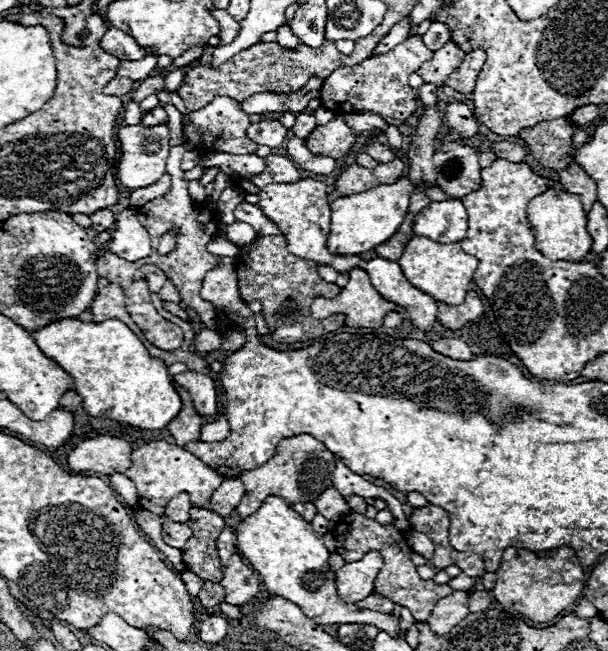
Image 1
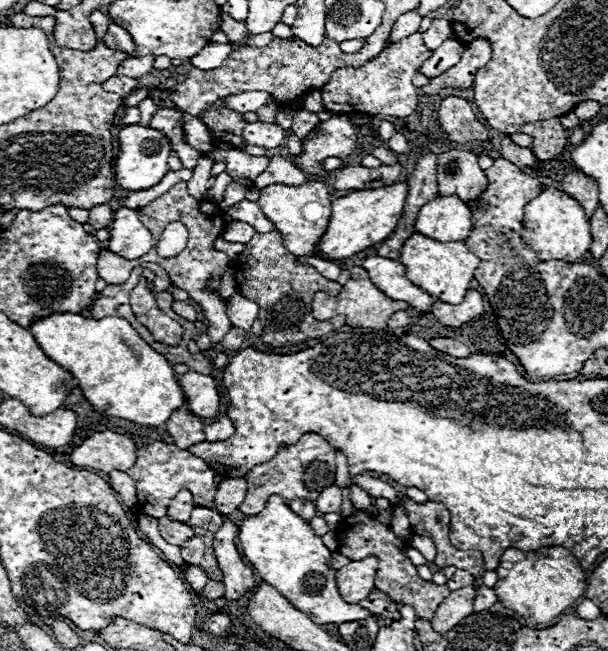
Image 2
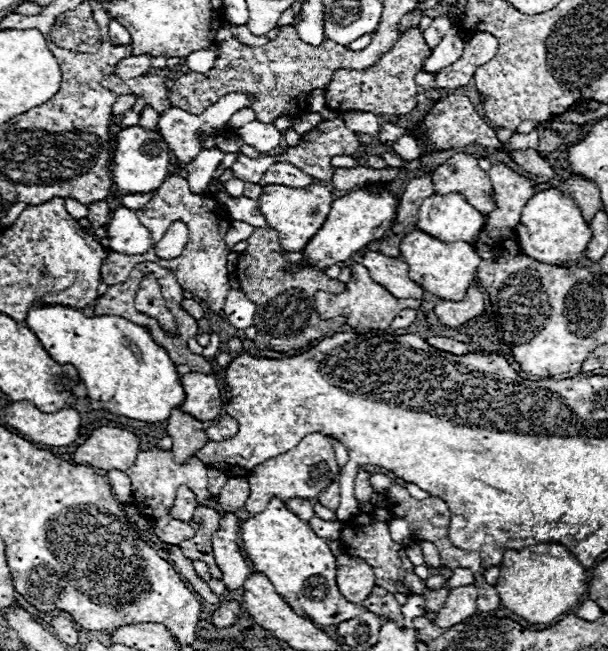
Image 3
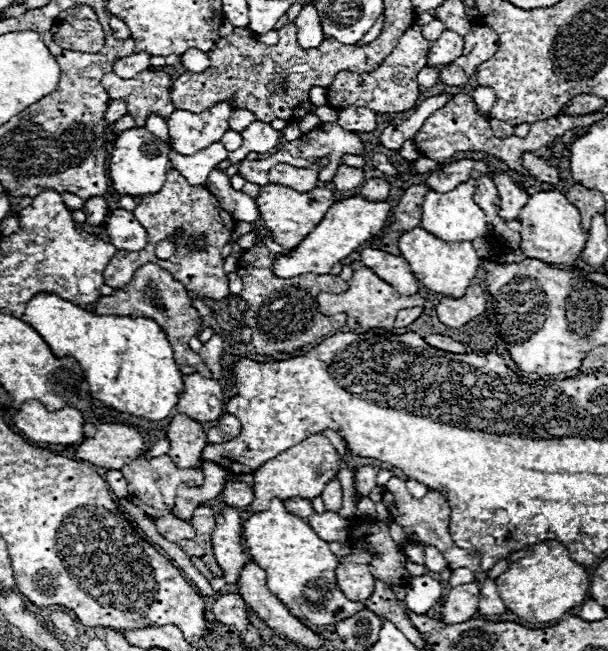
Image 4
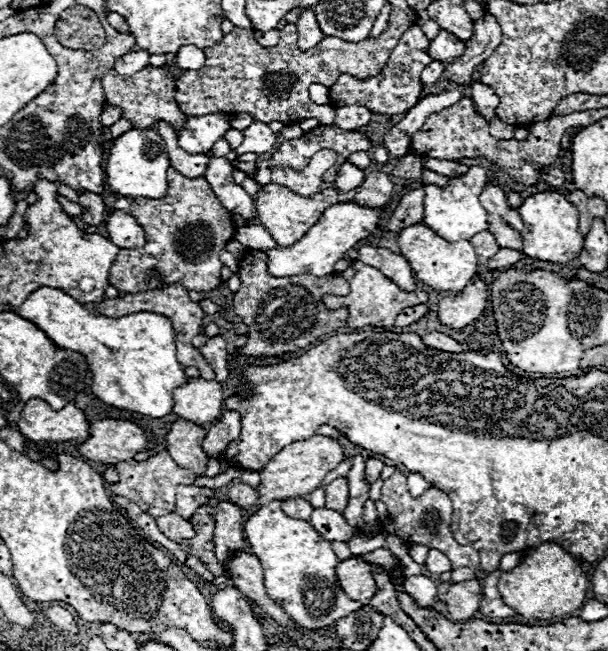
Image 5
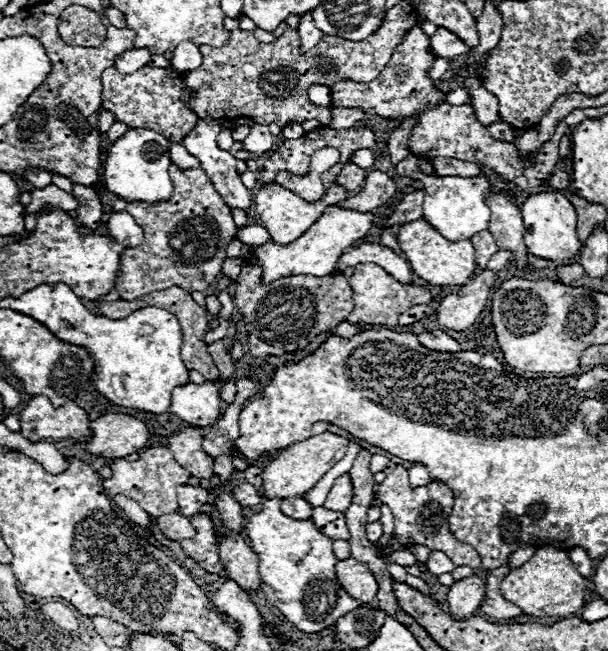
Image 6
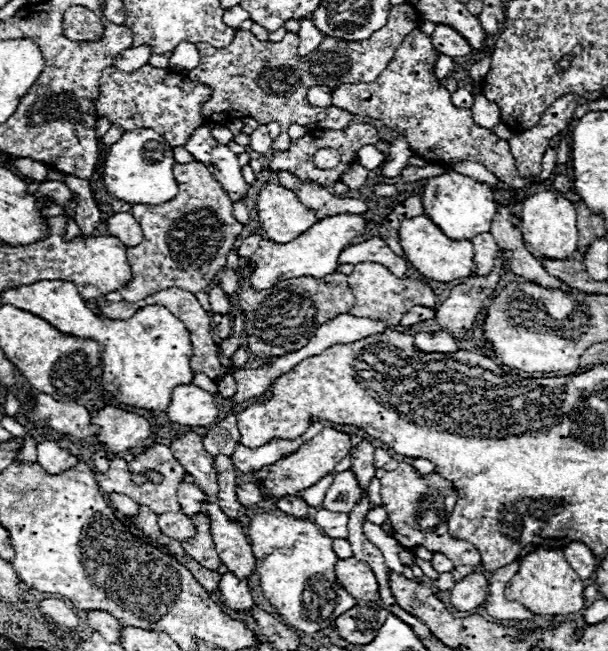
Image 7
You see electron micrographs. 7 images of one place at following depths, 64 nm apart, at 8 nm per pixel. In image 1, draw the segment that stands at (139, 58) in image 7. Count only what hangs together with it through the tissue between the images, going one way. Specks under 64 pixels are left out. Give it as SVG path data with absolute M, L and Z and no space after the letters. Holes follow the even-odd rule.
M146 56L142 60L124 60L120 62L118 68L118 76L126 76L134 82L138 80L146 80L156 68L156 56Z

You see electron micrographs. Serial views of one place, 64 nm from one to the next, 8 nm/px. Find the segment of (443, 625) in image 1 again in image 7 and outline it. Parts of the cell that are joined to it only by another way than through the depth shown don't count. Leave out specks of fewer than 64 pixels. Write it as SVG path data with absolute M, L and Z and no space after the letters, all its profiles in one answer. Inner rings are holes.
M468 574L450 590L450 602L458 612L470 612L488 596L488 580L484 574Z

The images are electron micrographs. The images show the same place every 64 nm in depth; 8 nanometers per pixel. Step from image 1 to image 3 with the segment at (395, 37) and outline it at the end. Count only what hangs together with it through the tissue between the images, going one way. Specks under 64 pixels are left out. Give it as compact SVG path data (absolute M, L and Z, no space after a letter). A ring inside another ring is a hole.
M414 10L414 12L410 12L410 14L404 14L402 20L400 20L400 28L398 28L398 32L404 34L406 30L416 28L416 26L420 24L420 20L422 20L422 12L420 12L420 10Z

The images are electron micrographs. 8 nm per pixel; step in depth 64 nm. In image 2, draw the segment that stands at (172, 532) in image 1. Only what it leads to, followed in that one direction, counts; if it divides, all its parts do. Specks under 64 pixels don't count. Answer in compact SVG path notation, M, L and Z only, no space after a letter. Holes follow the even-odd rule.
M168 516L158 518L158 524L160 524L160 534L162 534L162 538L164 538L168 544L180 546L180 544L184 544L186 540L190 540L190 538L194 536L194 530L192 530L188 524L170 520Z

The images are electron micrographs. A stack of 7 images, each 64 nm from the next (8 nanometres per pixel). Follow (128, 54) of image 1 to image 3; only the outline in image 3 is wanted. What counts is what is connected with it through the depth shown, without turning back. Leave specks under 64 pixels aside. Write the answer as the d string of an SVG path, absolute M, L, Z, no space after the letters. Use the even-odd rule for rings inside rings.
M114 18L110 20L110 32L108 32L108 38L110 38L114 44L132 44L132 42L130 42L128 30L126 30L120 22L116 22Z

